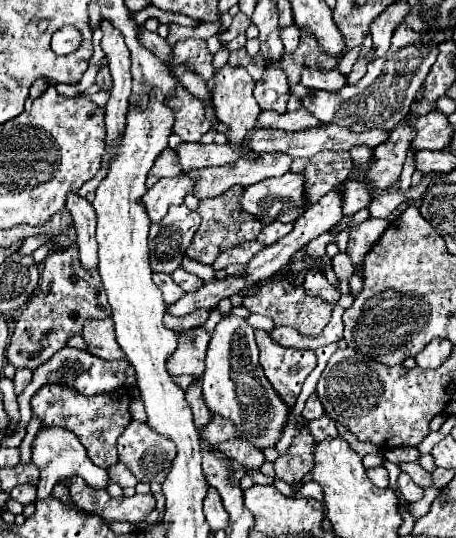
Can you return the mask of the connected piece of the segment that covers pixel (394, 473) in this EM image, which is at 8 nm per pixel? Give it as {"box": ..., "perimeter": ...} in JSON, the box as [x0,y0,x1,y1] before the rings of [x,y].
{"box":[383,459,401,495],"perimeter":[[[385,459],[383,466],[386,468],[389,474],[389,487],[400,495],[397,486],[397,478],[401,472],[399,465],[389,462],[388,460]]]}

